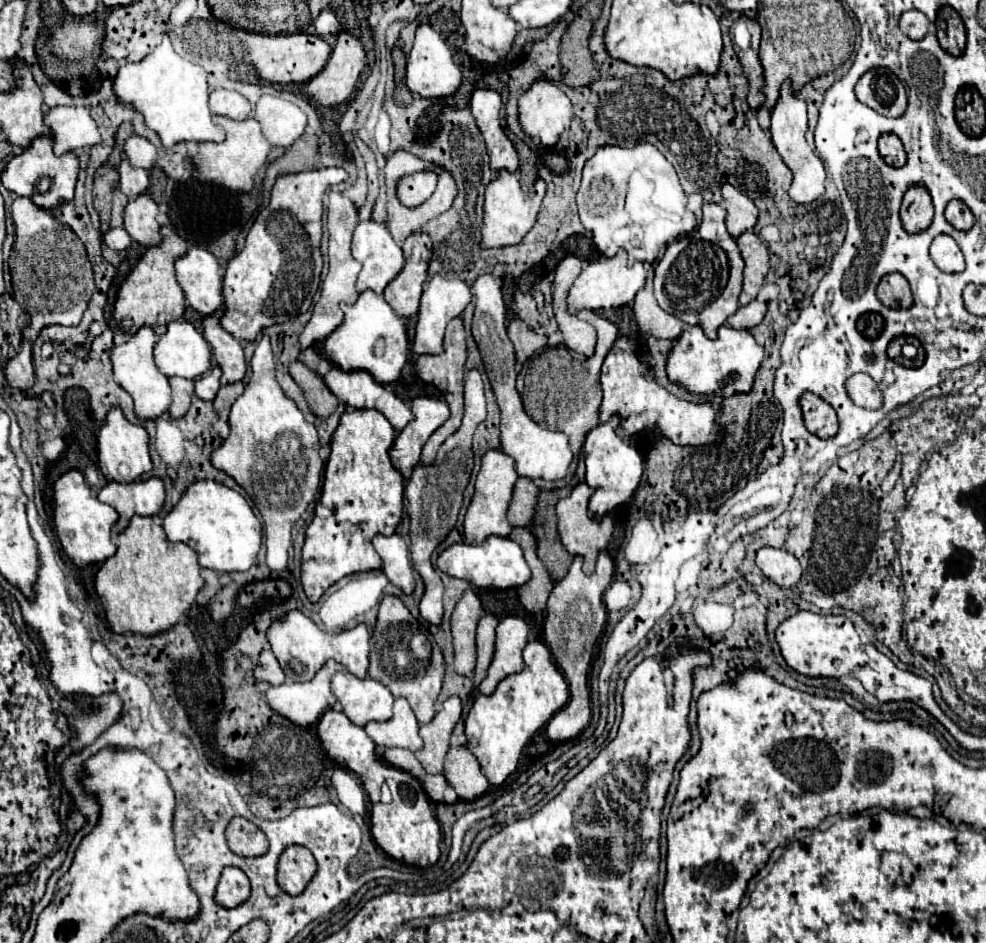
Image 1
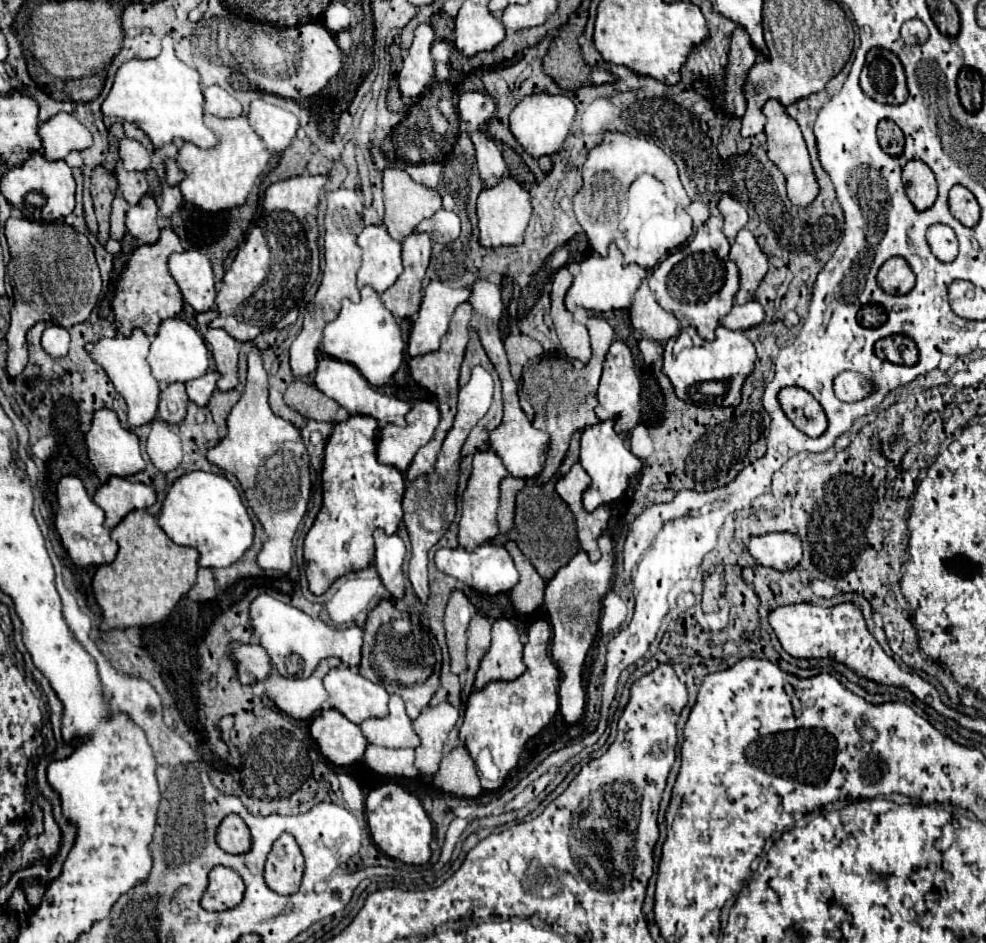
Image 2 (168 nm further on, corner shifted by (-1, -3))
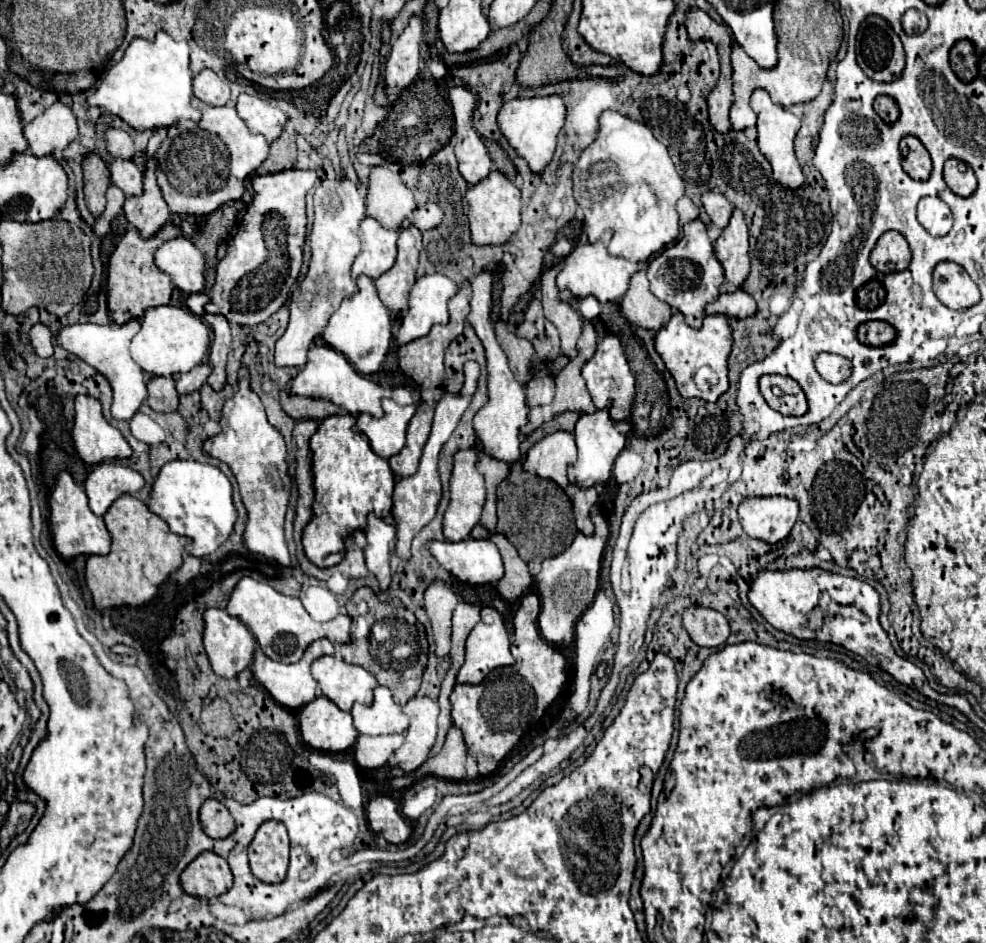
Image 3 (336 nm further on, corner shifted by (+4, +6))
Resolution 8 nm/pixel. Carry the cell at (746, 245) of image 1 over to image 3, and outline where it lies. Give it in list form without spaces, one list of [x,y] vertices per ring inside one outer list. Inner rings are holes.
[[[734,208],[730,224],[722,230],[714,244],[714,256],[724,268],[724,282],[720,286],[720,292],[722,294],[736,292],[750,272],[748,226],[744,222],[742,210]]]

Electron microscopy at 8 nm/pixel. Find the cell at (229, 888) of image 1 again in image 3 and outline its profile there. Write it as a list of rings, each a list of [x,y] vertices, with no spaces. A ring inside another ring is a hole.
[[[206,850],[184,868],[180,884],[184,892],[208,900],[220,896],[232,886],[232,872],[224,858]]]

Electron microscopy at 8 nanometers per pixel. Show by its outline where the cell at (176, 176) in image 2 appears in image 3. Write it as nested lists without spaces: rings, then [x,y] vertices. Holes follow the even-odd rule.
[[[154,158],[146,164],[144,174],[144,194],[140,198],[132,196],[124,204],[124,214],[130,224],[140,230],[142,238],[152,238],[170,218],[170,210],[162,200],[160,188],[156,184],[156,164]]]

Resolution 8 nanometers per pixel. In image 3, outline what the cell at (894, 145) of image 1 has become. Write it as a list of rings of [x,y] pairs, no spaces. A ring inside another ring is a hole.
[[[880,94],[876,100],[874,100],[874,110],[880,114],[880,118],[884,120],[884,122],[896,122],[898,120],[898,106],[896,106],[896,102],[892,100],[892,98],[888,98],[888,96],[884,96],[884,94]]]

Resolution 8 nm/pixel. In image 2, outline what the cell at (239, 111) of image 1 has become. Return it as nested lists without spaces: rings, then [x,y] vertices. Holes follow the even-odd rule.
[[[213,85],[205,89],[205,111],[215,117],[239,117],[243,107],[231,93]]]

